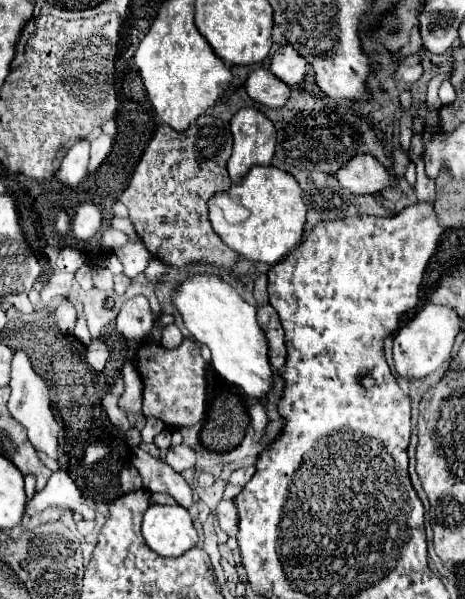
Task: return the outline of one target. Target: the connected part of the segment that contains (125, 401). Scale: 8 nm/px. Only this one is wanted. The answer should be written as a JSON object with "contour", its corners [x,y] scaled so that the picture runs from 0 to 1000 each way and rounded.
{"contour":[[[280,604],[267,608],[262,628],[267,628],[267,654],[258,661],[254,678],[271,691],[301,691],[305,688],[305,638],[301,638],[301,628]]]}

